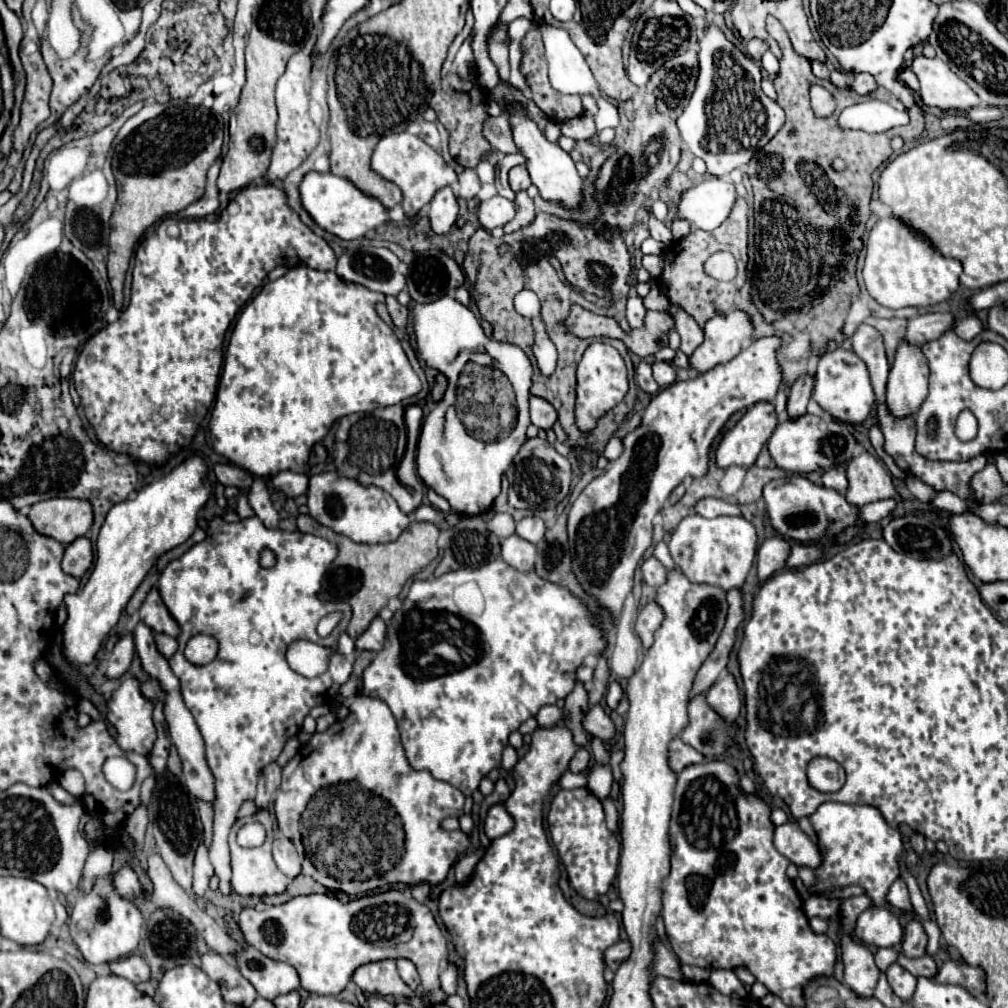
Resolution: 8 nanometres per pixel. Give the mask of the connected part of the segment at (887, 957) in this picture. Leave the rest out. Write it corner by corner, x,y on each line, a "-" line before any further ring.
879,948
877,952
875,952
875,964
877,964
877,968
879,970
887,970
887,966
889,964
893,964
897,960
897,952
893,950
893,948

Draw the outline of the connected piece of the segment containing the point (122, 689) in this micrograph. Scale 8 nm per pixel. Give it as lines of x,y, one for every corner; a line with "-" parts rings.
125,674
121,680
123,680
121,686
113,692
111,700
107,702
107,708
109,708
107,720
117,728
117,744
121,746
123,752
137,752
137,754
147,756
151,752
155,740
157,740
155,726
151,720
153,702
141,694
141,684
135,676

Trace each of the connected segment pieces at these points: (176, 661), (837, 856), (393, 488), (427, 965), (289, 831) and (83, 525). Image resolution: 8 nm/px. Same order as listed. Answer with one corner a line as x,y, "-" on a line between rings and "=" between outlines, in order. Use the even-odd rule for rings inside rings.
253,516
245,518
237,524
225,524
221,518
213,520
213,544
211,540
203,540
189,548
181,558
167,564
161,572
161,578
157,582
159,594
173,614
173,618
179,622
183,634
177,640
179,650
169,658
173,674
181,682
181,694
185,700
185,706
195,716
195,722
199,726
199,732
205,740
205,756
207,766
215,776
215,822
213,822
213,840
209,846
209,860
215,868
215,874
219,876
219,890
221,894
229,896
233,892
231,888
231,862
229,862
229,846
227,846
227,834
230,833
233,822
237,820
237,812
243,800
255,798
255,786
259,772
275,762
289,738
289,734
297,736
305,716
309,710
323,702
326,705
333,703
341,684
345,684
351,676
353,664
341,656
333,654
329,662
329,670
323,676
317,678
305,678
291,670
287,664
285,652
291,642
295,640
309,640
315,644
331,646
335,648
339,634
343,632
343,624
339,624
327,640
319,638
315,632
317,622
335,610
351,612
349,604
339,602
321,602
317,598
323,574
331,560
337,556
337,546
327,542
325,538
303,534
303,532
283,532
283,530
269,530
263,526
263,522
-
271,550
275,554
275,564
271,568
261,566
261,552
-
245,592
251,592
249,598
243,600
-
197,636
213,636
219,642
219,652
215,660
203,666
195,666
185,658
185,644
=
825,802
809,816
809,820
819,836
819,850
825,858
823,868
815,870
819,880
811,892
829,892
833,886
859,884
867,890
873,904
887,906
885,894
901,876
899,858
903,854
903,840
901,834
885,822
883,814
869,804
=
377,304
377,314
397,332
397,336
401,338
403,342
403,348
411,360
411,366
413,370
419,374
419,378
423,380
423,390
409,398
409,400
403,400
401,404
395,404
395,406
389,406
389,408
383,408
383,410
375,410
373,414
349,414
349,416
343,416
339,420
339,426
337,426
337,432
335,432
335,444
333,444
333,464
335,464
335,470
339,476
345,476
345,478
351,478
351,480
357,480
359,484
363,486
377,486
385,492
389,492
401,512
405,514
411,514
413,510
417,510
421,506
421,498
423,494
421,492
415,492
413,488
409,486
403,486
397,478
397,470
399,470
399,464
401,464
401,458
405,454
405,446
407,446
407,430
405,430
405,422
403,422
403,412
409,404
415,404
419,400
423,400
430,393
430,387
426,379
424,369
421,367
413,348
409,346
409,338
405,334
405,330
401,328
395,328
389,314
387,314
387,308
385,304
=
389,890
383,894
363,896
347,904
341,904
331,894
309,894
309,896
291,898
289,902
279,904
279,906
269,906
263,912
257,912
255,908
245,908
241,912
239,928
249,946
255,946
257,950
261,950
267,958
291,964
301,978
301,988
305,988
311,994
337,996
347,986
353,972
361,964
383,960
383,958
409,958
417,966
417,972
421,976
421,986
425,994
431,998
431,1004
441,1004
447,1000
447,994
441,990
441,982
439,982
441,960
447,956
447,940
441,934
433,914
429,912
431,910
425,904
415,902
409,894
401,890
=
363,694
353,696
349,716
345,720
337,720
321,734
315,732
311,742
301,746
297,756
291,762
287,762
287,766
283,768
283,782
275,798
275,816
281,834
285,834
289,840
297,838
299,818
309,798
321,786
343,780
357,780
361,786
389,800
389,804
403,820
405,854
401,858
399,868
385,872
381,878
371,878
365,882
337,882
337,888
341,888
345,894
361,894
385,884
409,885
424,881
434,886
443,882
453,862
457,862
459,854
467,850
469,838
461,830
443,830
441,820
451,816
463,816
465,796
447,782
435,780
429,772
415,772
409,766
401,746
395,718
389,706
385,706
385,702
377,698
369,698
=
49,498
31,506
27,518
33,528
61,544
71,544
75,538
85,536
93,524
89,502
77,498

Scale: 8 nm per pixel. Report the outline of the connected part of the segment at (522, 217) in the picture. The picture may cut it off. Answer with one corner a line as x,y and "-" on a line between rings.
517,192
515,208
517,208
517,216
509,224
503,226
505,234
511,234
523,226
529,226
535,218
535,206
533,206
533,200
527,196
527,192

